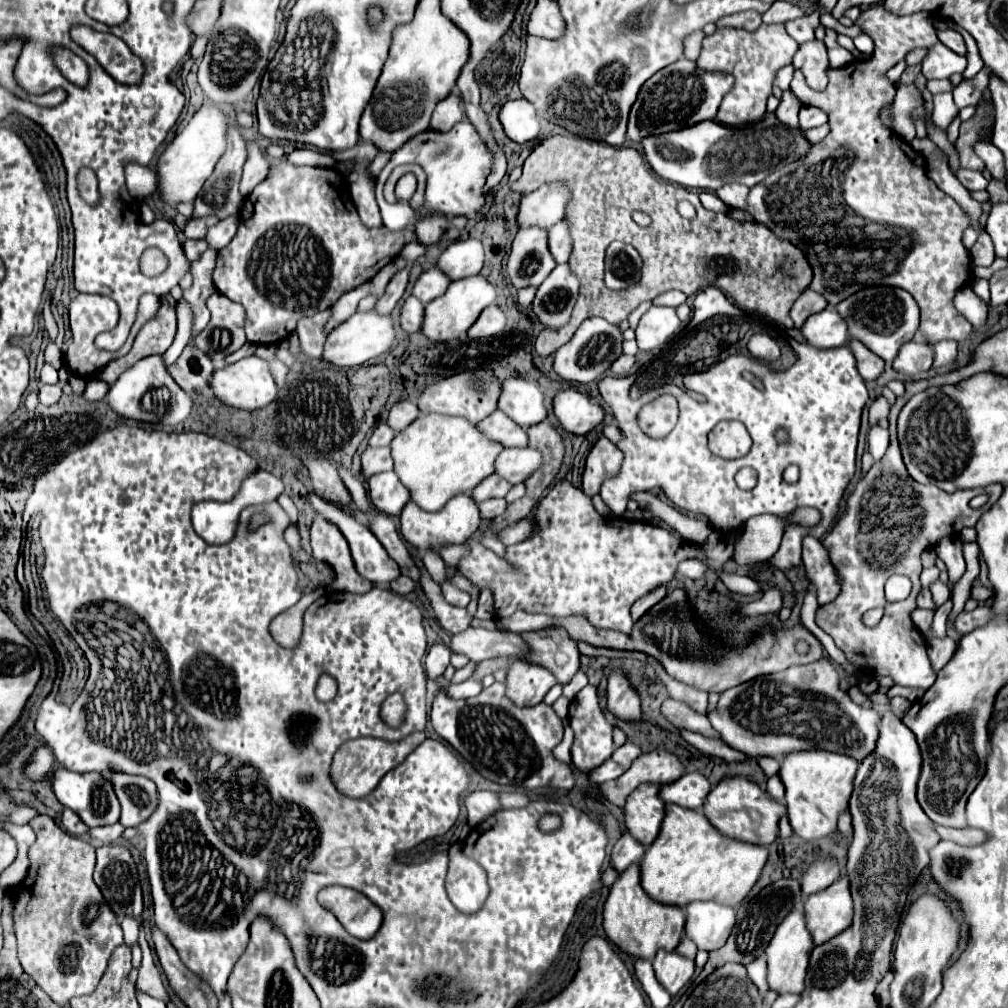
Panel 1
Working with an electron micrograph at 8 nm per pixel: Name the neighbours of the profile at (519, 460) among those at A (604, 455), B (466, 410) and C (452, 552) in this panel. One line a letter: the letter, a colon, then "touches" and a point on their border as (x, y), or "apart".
A: apart
B: apart
C: apart

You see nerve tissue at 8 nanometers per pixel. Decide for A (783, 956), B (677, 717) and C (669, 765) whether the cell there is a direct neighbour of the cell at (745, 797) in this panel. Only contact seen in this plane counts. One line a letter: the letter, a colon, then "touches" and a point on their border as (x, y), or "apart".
A: apart
B: apart
C: apart

